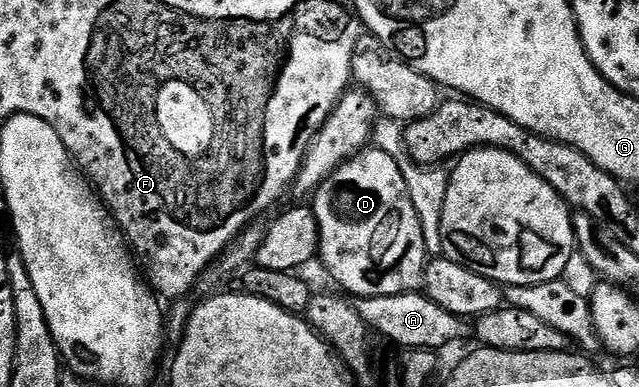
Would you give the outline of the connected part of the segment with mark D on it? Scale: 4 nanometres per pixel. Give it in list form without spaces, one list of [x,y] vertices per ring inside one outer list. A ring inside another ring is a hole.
[[[374,145],[368,146],[343,160],[335,171],[326,175],[323,182],[315,188],[313,198],[315,221],[319,226],[318,258],[323,258],[324,269],[344,287],[342,290],[348,296],[385,297],[422,288],[423,271],[429,262],[429,252],[417,209],[413,209],[413,201],[407,196],[403,168],[396,156],[380,151]]]

